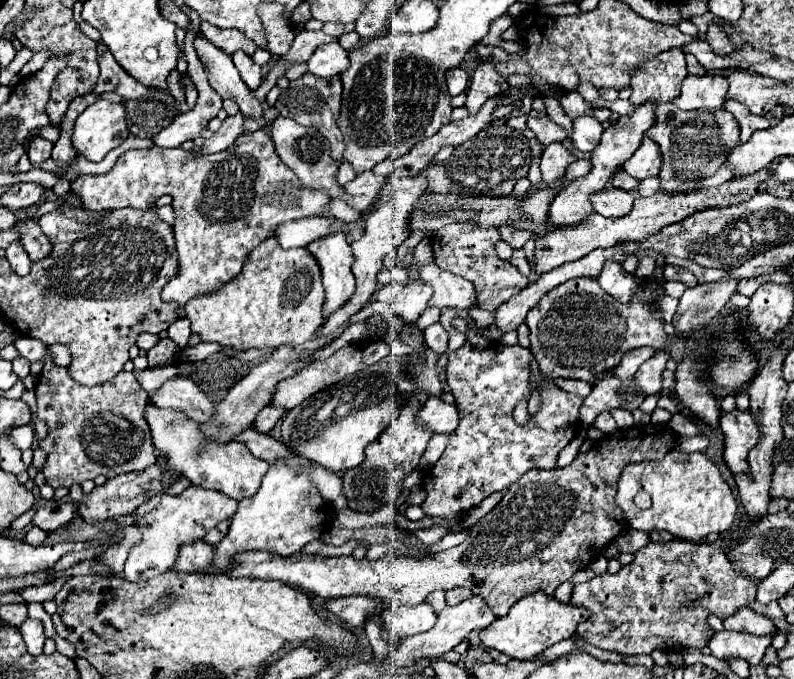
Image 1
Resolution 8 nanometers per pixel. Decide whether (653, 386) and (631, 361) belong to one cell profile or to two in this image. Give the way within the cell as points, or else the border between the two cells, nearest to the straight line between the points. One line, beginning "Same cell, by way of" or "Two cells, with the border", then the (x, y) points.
Two cells, with the border (633, 382), (634, 375), (637, 373), (639, 366), (641, 366), (643, 362), (649, 360), (651, 356), (654, 356), (656, 351)

